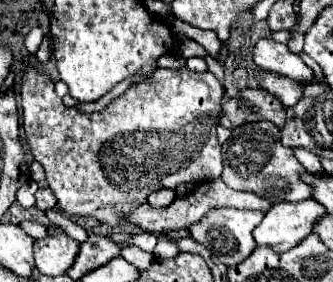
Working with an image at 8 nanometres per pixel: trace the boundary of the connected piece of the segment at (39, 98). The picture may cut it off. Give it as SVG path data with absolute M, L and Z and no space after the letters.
M26 66L22 70L22 78L20 78L20 108L22 108L22 128L26 134L26 142L30 146L30 152L34 156L36 162L42 164L44 172L46 172L46 180L48 186L54 190L56 198L58 198L58 208L70 216L92 216L96 220L100 220L102 224L108 226L120 226L124 222L120 222L120 218L116 218L116 214L124 214L124 210L132 210L132 206L138 206L140 202L146 202L148 194L160 190L160 188L176 188L180 182L192 182L194 174L196 174L196 182L208 182L214 178L220 178L222 174L222 148L220 142L216 138L216 128L220 124L220 106L222 106L222 98L224 98L224 88L218 82L218 78L210 72L198 74L198 72L190 72L188 68L178 68L178 70L154 70L146 80L132 84L120 98L112 100L104 110L100 112L92 112L92 114L84 114L78 108L68 108L64 106L62 98L56 96L54 92L54 80L40 68L34 66Z

